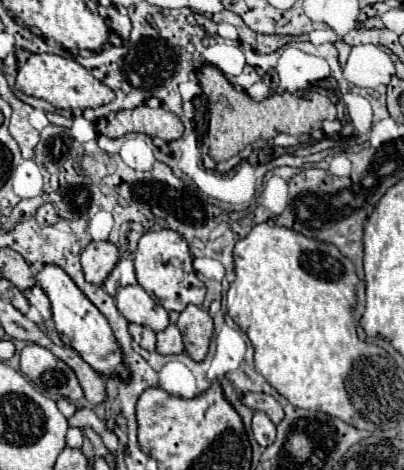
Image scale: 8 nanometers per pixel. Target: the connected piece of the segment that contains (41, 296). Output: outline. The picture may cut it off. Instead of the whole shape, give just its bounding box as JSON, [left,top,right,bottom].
[23,285,51,321]

